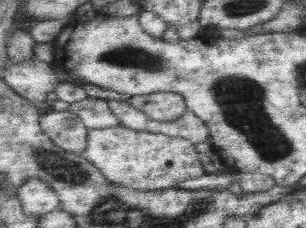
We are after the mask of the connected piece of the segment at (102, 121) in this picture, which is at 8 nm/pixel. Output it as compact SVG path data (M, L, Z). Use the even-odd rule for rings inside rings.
M92 96L70 103L69 110L79 116L88 129L103 129L119 126L119 118L109 108L108 102Z

